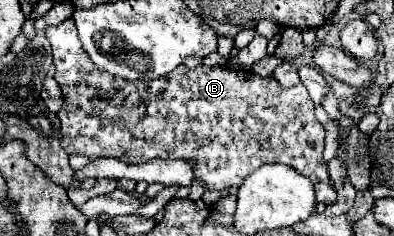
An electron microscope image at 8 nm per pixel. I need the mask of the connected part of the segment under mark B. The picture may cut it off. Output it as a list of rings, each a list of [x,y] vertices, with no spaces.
[[[68,18],[58,26],[48,26],[46,38],[54,52],[54,78],[64,94],[58,118],[62,124],[60,144],[68,154],[84,154],[92,160],[106,156],[126,164],[140,164],[154,158],[192,158],[196,160],[196,178],[200,178],[206,188],[214,190],[240,186],[246,174],[262,164],[280,162],[296,168],[314,182],[318,202],[332,204],[336,200],[336,192],[330,186],[328,170],[322,160],[324,126],[316,120],[314,102],[302,84],[284,90],[274,78],[260,78],[248,70],[208,68],[204,64],[194,70],[180,64],[170,76],[162,76],[162,80],[128,82],[118,80],[92,64],[78,40],[74,18]]]

